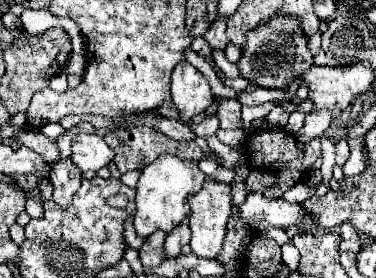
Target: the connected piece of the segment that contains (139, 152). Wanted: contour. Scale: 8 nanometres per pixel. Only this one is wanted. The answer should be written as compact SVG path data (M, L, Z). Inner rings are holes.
M143 124L127 126L125 130L113 130L105 136L105 142L115 150L115 164L121 174L125 174L129 170L143 170L147 164L151 164L157 156L161 156L165 152L173 154L181 160L197 160L199 162L203 158L203 150L195 142L177 142L177 140L169 138L167 134L163 134L155 128L143 126Z

